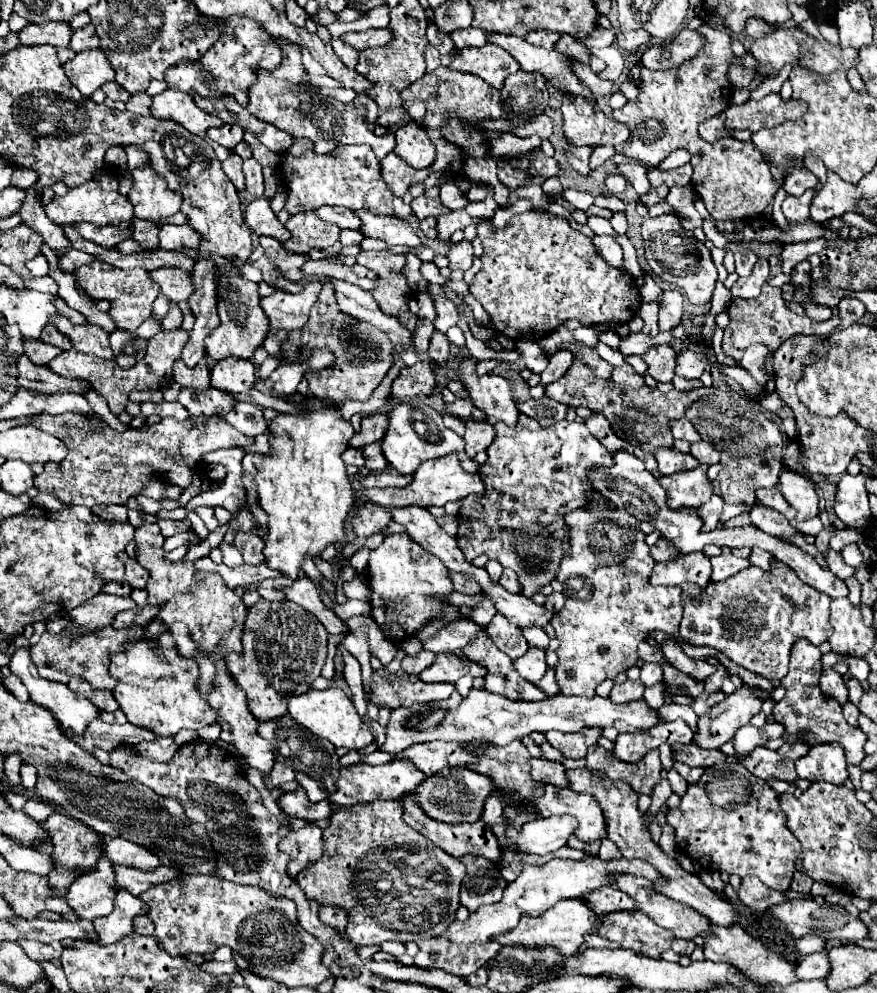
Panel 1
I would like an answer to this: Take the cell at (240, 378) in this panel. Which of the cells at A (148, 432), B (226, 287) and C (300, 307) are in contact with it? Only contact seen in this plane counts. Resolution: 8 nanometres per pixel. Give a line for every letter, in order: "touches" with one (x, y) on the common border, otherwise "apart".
A: apart
B: touches (231, 356)
C: apart

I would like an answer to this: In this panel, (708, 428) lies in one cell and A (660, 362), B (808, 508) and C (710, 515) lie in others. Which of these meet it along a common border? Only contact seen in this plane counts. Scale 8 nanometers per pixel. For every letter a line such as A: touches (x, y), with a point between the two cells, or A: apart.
A: apart
B: touches (778, 477)
C: touches (723, 505)

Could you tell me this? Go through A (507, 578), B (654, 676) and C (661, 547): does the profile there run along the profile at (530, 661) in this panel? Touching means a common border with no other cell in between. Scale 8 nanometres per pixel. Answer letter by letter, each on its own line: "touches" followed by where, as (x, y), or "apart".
A: apart
B: apart
C: apart

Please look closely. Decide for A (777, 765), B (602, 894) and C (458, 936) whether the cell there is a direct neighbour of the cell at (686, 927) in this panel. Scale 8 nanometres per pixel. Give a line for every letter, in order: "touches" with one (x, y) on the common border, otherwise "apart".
A: apart
B: touches (626, 894)
C: touches (632, 874)

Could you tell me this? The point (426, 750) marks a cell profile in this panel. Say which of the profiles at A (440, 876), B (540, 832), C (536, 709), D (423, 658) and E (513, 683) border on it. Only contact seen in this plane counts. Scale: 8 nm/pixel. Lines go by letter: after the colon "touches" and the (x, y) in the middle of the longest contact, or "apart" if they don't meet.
A: apart
B: apart
C: touches (428, 741)
D: apart
E: apart

